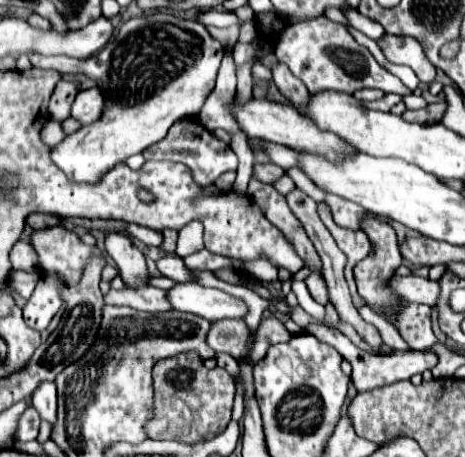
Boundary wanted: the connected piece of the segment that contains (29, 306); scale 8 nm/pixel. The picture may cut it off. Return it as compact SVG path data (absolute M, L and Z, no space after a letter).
M42 275L32 297L24 305L24 321L30 329L42 333L62 305L60 291L66 287L62 275Z

